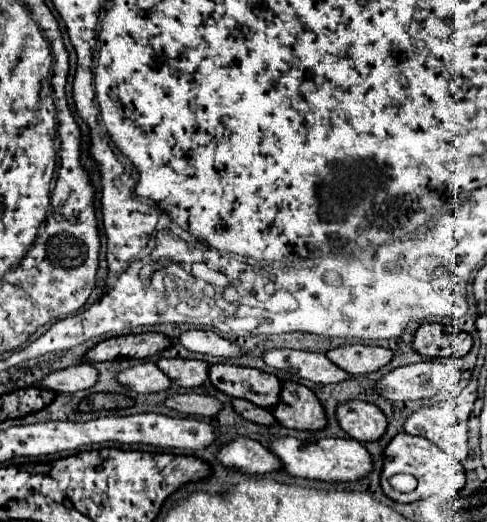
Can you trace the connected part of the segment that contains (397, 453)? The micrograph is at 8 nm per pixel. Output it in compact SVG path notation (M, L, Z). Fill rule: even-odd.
M400 432L392 438L392 442L388 444L388 448L384 450L384 470L382 470L382 490L388 498L392 498L394 502L416 502L422 498L428 498L432 494L447 492L448 478L452 478L452 474L458 474L458 482L456 485L450 485L453 491L456 489L458 492L464 488L466 484L466 474L462 464L458 464L456 460L452 460L450 456L446 456L446 452L442 452L438 446L434 446L434 442L426 440L426 438L418 438L418 436L410 436L406 432ZM394 474L412 474L418 480L418 488L410 494L398 492L390 486L390 478Z

